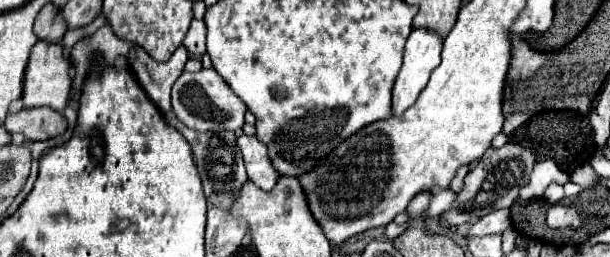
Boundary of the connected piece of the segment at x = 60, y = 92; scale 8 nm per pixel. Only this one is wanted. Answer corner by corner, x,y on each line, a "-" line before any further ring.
37,41
31,49
29,63
25,69
25,81
23,81
23,107
51,107
55,111
63,111
69,99
71,91
71,75
69,75
69,59
59,43
45,43

